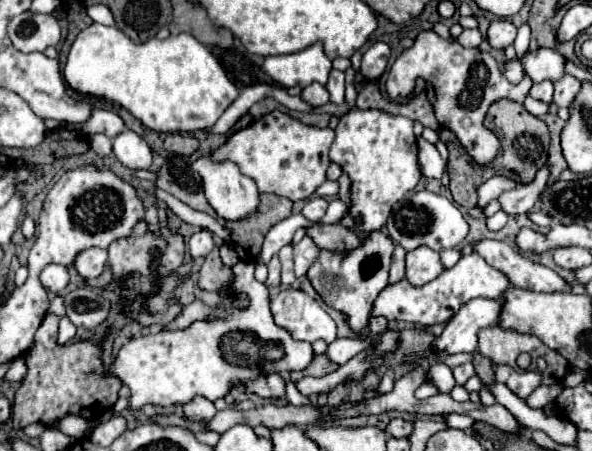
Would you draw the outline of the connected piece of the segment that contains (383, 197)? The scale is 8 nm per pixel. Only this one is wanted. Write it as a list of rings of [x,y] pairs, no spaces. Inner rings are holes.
[[[350,67],[345,71],[345,102],[350,109],[345,117],[339,119],[335,129],[337,137],[333,141],[333,149],[329,151],[329,159],[341,165],[341,169],[351,179],[353,205],[339,223],[359,233],[361,237],[367,237],[371,231],[377,231],[385,225],[391,207],[417,185],[421,171],[417,163],[417,139],[413,135],[413,121],[379,109],[361,111],[356,107],[356,94],[355,71]],[[357,215],[363,217],[361,225],[355,225]]]

